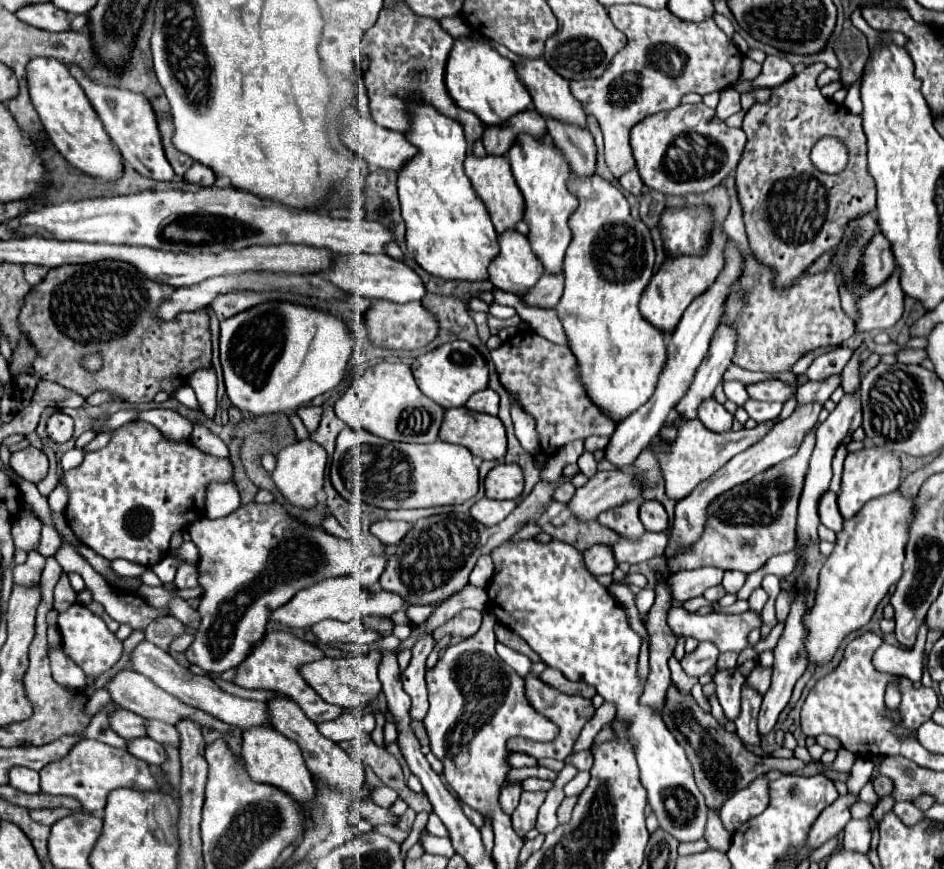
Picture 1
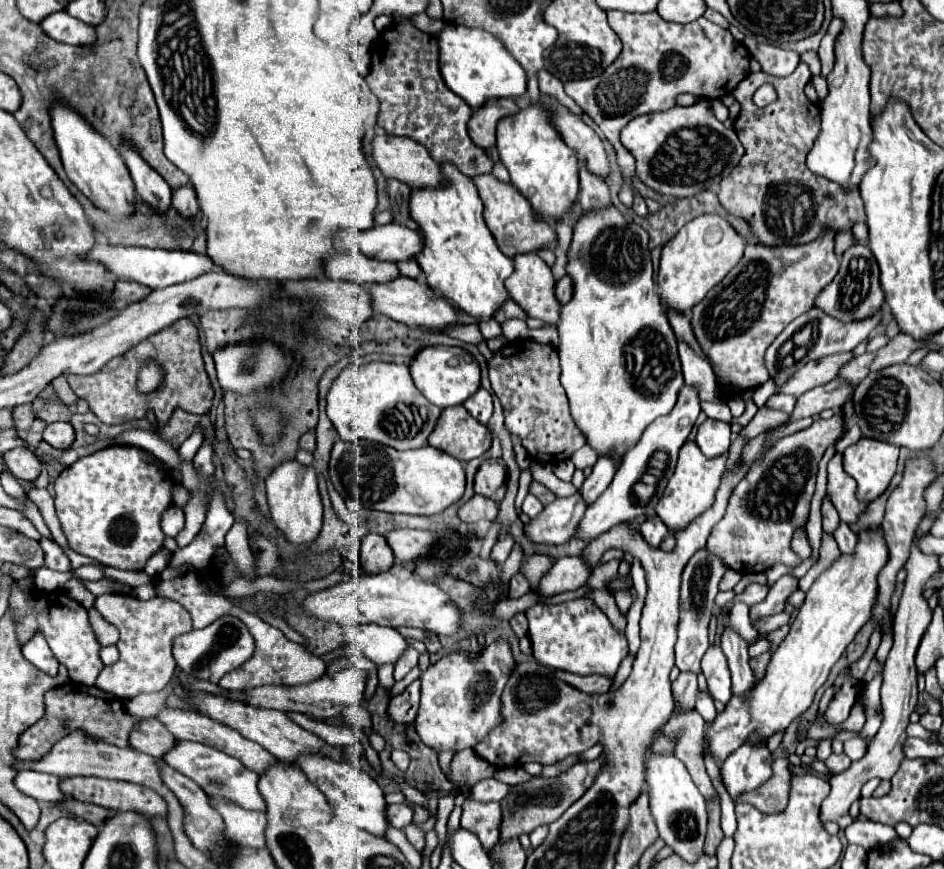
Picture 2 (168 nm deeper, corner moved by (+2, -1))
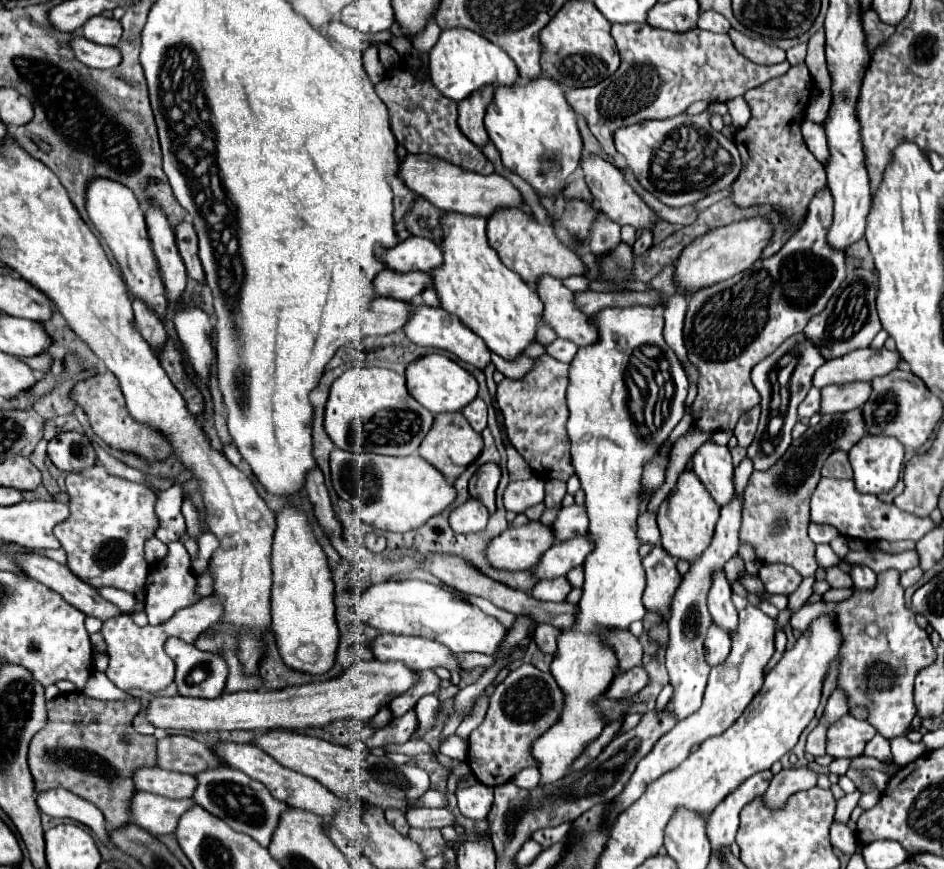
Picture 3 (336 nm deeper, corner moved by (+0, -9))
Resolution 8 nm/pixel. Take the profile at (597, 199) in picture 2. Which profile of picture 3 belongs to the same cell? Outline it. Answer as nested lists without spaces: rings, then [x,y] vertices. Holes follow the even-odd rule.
[[[597,212],[597,218],[593,220],[593,224],[589,228],[589,240],[587,240],[591,246],[591,252],[595,256],[601,252],[607,252],[619,240],[621,240],[619,238],[619,224],[613,222],[607,214]]]

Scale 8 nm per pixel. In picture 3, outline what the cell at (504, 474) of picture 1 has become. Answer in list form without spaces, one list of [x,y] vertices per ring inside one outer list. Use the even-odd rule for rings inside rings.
[[[493,462],[483,464],[475,472],[475,476],[469,480],[471,498],[485,504],[491,514],[495,512],[495,490],[499,486],[499,480],[501,480],[501,468],[497,464],[493,464]]]

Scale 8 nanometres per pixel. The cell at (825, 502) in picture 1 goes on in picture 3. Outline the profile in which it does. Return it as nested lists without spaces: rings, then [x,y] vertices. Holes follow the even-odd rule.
[[[851,564],[851,578],[855,588],[863,588],[869,590],[871,586],[875,586],[875,572],[871,568],[859,566],[859,564]]]

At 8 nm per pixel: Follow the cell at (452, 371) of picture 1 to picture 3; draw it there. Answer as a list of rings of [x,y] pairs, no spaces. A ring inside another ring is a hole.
[[[425,354],[425,356],[417,358],[415,362],[411,362],[407,366],[405,378],[407,378],[409,394],[433,414],[461,412],[463,406],[467,406],[477,396],[475,376],[443,354]]]

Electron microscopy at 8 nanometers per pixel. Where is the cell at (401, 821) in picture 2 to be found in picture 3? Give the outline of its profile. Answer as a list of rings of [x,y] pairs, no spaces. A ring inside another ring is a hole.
[[[413,808],[407,812],[411,828],[443,828],[453,826],[453,814],[445,808]]]

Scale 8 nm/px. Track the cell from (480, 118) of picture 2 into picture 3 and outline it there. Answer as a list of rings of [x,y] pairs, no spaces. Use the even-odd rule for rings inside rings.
[[[485,86],[483,90],[471,94],[471,98],[459,102],[459,128],[479,148],[489,144],[489,134],[485,130],[483,118],[493,100],[495,100],[495,90],[489,90],[489,86]]]

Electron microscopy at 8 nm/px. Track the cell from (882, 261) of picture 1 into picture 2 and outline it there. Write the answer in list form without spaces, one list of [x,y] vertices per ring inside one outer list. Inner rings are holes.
[[[853,246],[843,254],[837,276],[829,286],[825,286],[825,290],[815,300],[815,308],[823,310],[825,314],[841,322],[853,322],[853,320],[857,322],[861,318],[869,318],[877,314],[881,306],[883,306],[883,290],[879,286],[879,270],[867,246]]]

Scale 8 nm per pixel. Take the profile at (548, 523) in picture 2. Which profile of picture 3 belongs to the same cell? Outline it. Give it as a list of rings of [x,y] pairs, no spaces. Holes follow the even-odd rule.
[[[529,522],[525,526],[507,528],[499,538],[493,538],[487,550],[489,562],[507,570],[533,568],[543,554],[555,544],[555,530],[551,524]]]

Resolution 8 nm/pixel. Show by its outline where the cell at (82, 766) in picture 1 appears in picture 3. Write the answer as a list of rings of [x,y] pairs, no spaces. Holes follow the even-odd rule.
[[[133,792],[127,812],[129,820],[153,836],[171,834],[177,828],[177,822],[185,810],[193,806],[191,800],[167,800],[149,792]]]

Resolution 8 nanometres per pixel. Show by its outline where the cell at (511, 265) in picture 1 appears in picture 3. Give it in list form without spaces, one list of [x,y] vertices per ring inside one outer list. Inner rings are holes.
[[[543,276],[537,282],[537,294],[545,304],[541,314],[541,324],[555,330],[559,338],[571,340],[577,346],[587,346],[595,342],[597,330],[587,322],[589,318],[577,310],[573,302],[573,292],[553,276]]]

